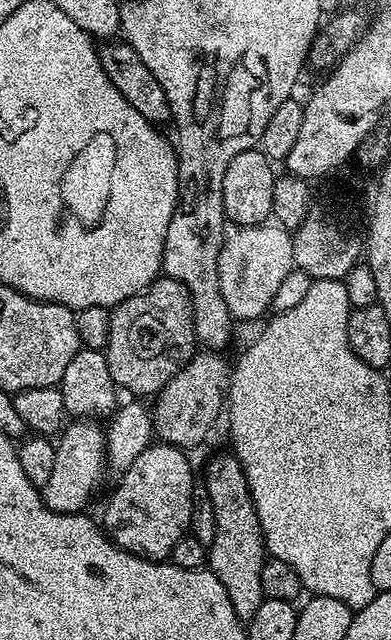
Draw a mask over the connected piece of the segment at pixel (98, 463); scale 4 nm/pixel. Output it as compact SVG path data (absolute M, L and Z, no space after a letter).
M76 419L59 434L54 455L54 471L50 479L46 479L46 483L39 486L40 497L46 503L46 507L50 507L50 511L79 513L87 510L88 500L95 495L100 480L103 479L104 473L106 474L106 433L101 426L99 429L96 425L99 424L92 419Z

